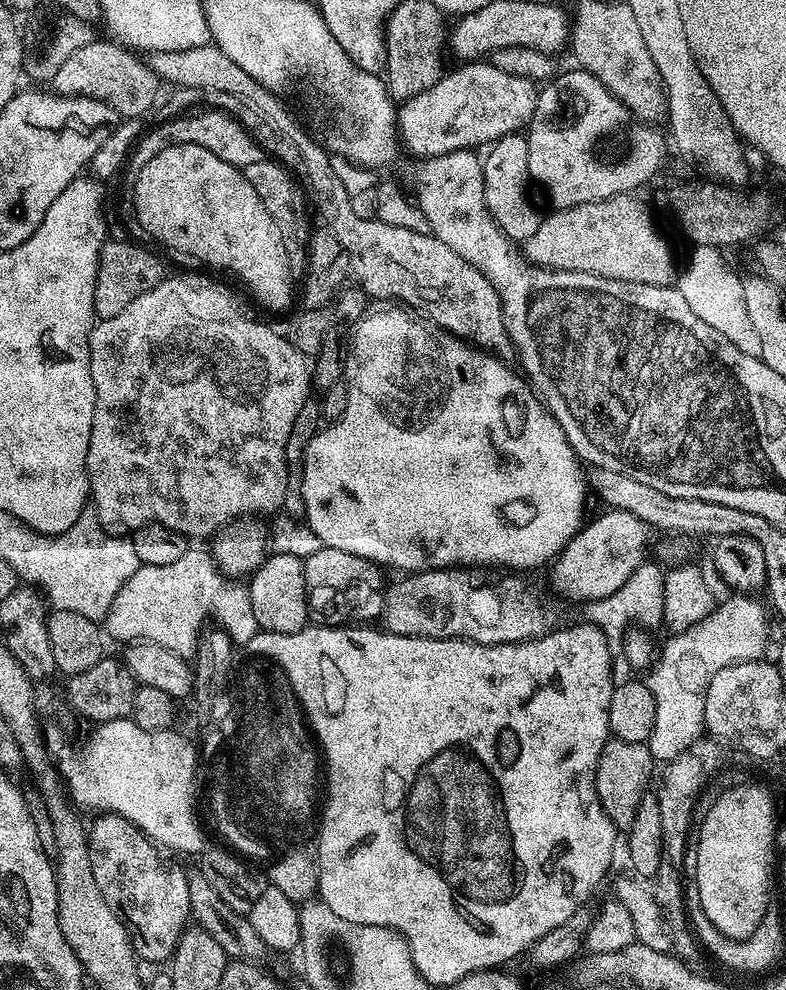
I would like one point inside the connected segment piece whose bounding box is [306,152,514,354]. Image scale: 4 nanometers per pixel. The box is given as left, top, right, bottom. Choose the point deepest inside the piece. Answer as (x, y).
(392, 264)

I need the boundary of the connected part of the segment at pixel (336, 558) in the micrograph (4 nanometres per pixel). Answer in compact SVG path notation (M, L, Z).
M323 546L317 552L303 557L308 590L308 607L321 616L328 626L352 626L357 622L372 622L383 613L386 605L385 569L373 560L358 554L346 554L346 550L334 550Z

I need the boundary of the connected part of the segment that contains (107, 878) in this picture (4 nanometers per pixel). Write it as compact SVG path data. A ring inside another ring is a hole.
M104 814L96 825L91 826L88 838L90 866L94 870L94 882L102 890L102 898L116 911L121 922L128 928L132 948L141 961L149 960L152 964L171 961L172 955L180 941L185 928L189 927L192 915L190 902L190 876L187 876L176 864L167 864L160 857L161 849L157 847L141 828L134 826L126 818Z

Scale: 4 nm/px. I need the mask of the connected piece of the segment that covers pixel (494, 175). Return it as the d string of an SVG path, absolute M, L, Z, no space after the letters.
M524 134L503 136L487 149L488 157L483 157L484 197L486 206L492 215L492 221L513 242L523 242L538 230L542 212L532 205L532 196L528 193L530 175L528 173L528 137Z

